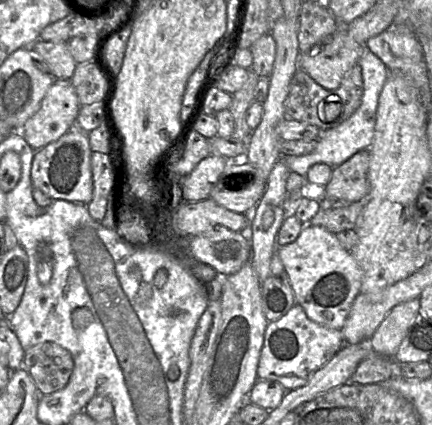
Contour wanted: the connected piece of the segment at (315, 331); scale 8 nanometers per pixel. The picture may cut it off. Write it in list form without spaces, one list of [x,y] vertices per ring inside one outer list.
[[[295,304],[278,320],[268,322],[257,366],[257,377],[260,380],[278,382],[286,392],[297,389],[304,386],[344,344],[341,330],[329,329],[309,320],[303,308]]]

